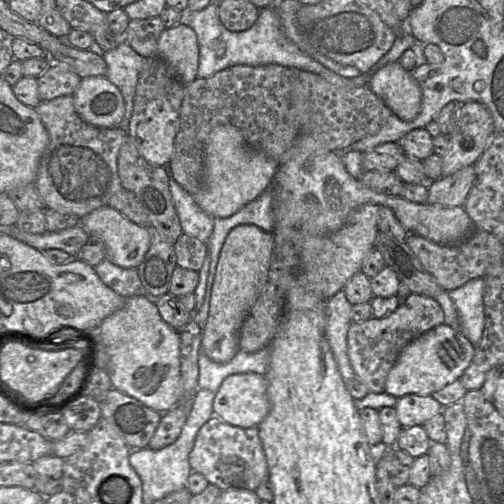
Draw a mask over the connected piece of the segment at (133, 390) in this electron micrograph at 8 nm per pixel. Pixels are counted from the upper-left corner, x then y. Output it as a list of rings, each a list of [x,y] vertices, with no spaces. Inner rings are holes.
[[[147,295],[125,298],[124,305],[100,324],[100,335],[107,352],[107,372],[114,389],[164,414],[181,401],[179,333],[161,317],[155,300]]]

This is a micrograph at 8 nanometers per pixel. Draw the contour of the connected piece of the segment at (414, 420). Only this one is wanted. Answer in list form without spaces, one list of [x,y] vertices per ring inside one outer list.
[[[410,394],[398,398],[394,408],[401,426],[408,428],[423,426],[434,416],[442,414],[444,407],[432,396]]]

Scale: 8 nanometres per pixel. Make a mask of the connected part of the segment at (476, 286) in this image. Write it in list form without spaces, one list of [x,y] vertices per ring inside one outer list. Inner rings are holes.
[[[479,277],[448,292],[459,314],[459,330],[475,347],[481,341],[485,326],[484,289],[484,279]]]

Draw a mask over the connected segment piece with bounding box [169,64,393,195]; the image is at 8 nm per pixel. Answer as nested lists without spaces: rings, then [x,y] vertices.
[[[266,64],[260,66],[236,65],[219,71],[209,78],[196,78],[193,82],[184,87],[184,97],[180,109],[180,123],[174,141],[174,153],[170,160],[173,178],[190,195],[197,194],[203,187],[204,181],[204,143],[208,134],[219,125],[230,124],[237,127],[244,135],[248,145],[279,163],[283,155],[294,145],[300,145],[301,149],[314,149],[316,153],[328,153],[332,151],[346,150],[351,144],[371,135],[377,134],[386,123],[388,117],[393,113],[369,87],[368,75],[361,75],[357,78],[345,78],[327,69],[328,77],[321,77],[311,72],[297,68],[288,68],[277,64]]]

